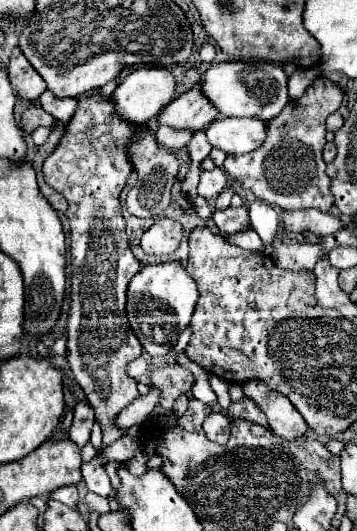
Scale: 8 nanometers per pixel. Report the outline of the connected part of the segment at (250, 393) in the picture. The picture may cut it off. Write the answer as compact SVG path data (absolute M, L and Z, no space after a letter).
M256 380L242 384L242 388L244 388L244 396L254 400L262 408L262 412L268 418L268 428L276 436L284 440L304 438L308 426L304 418L300 418L292 402L288 402L288 398L284 398L282 394L276 394L272 388L264 386L264 382L256 382Z

